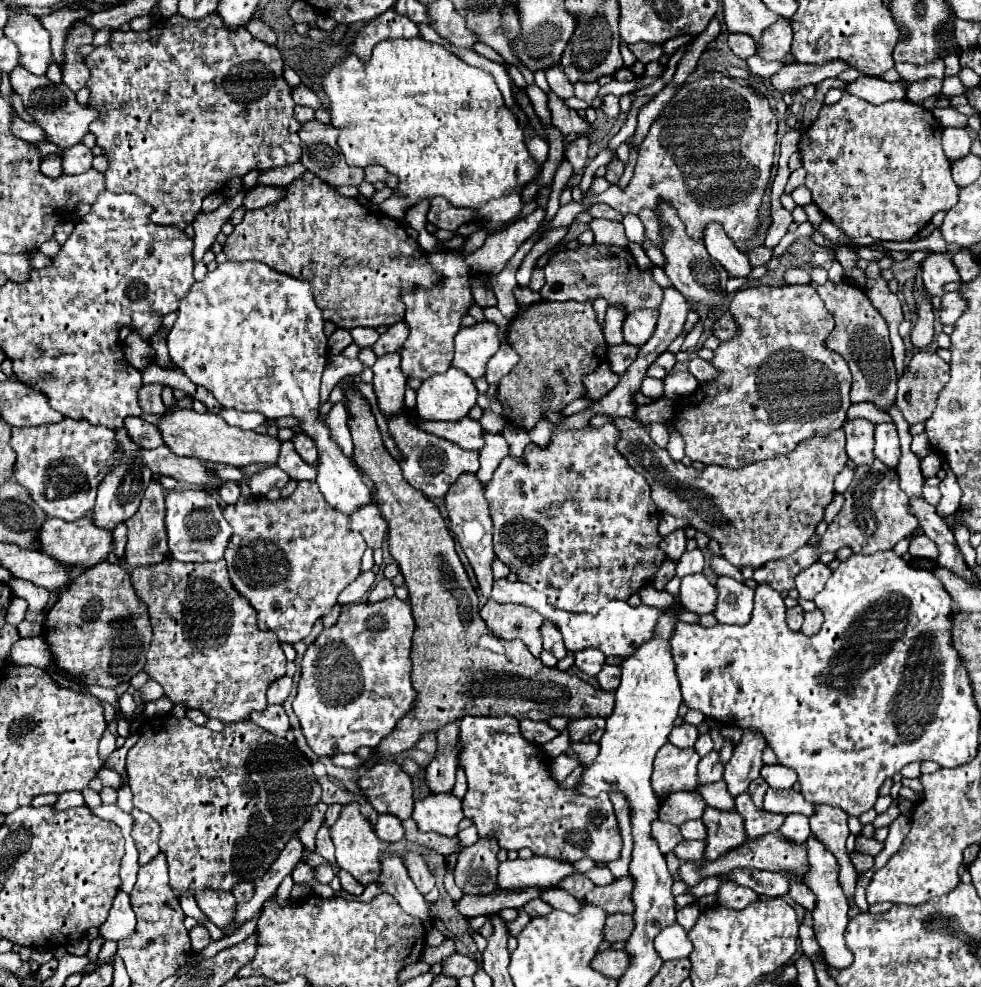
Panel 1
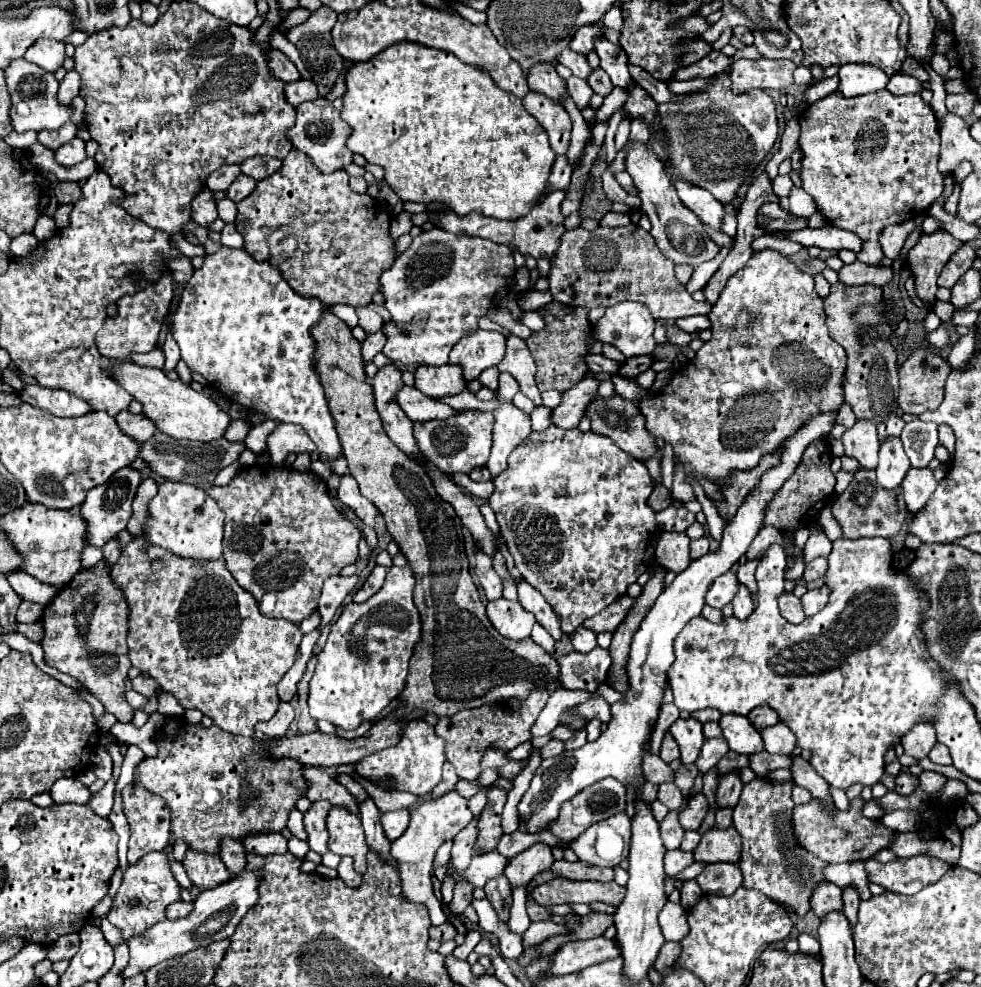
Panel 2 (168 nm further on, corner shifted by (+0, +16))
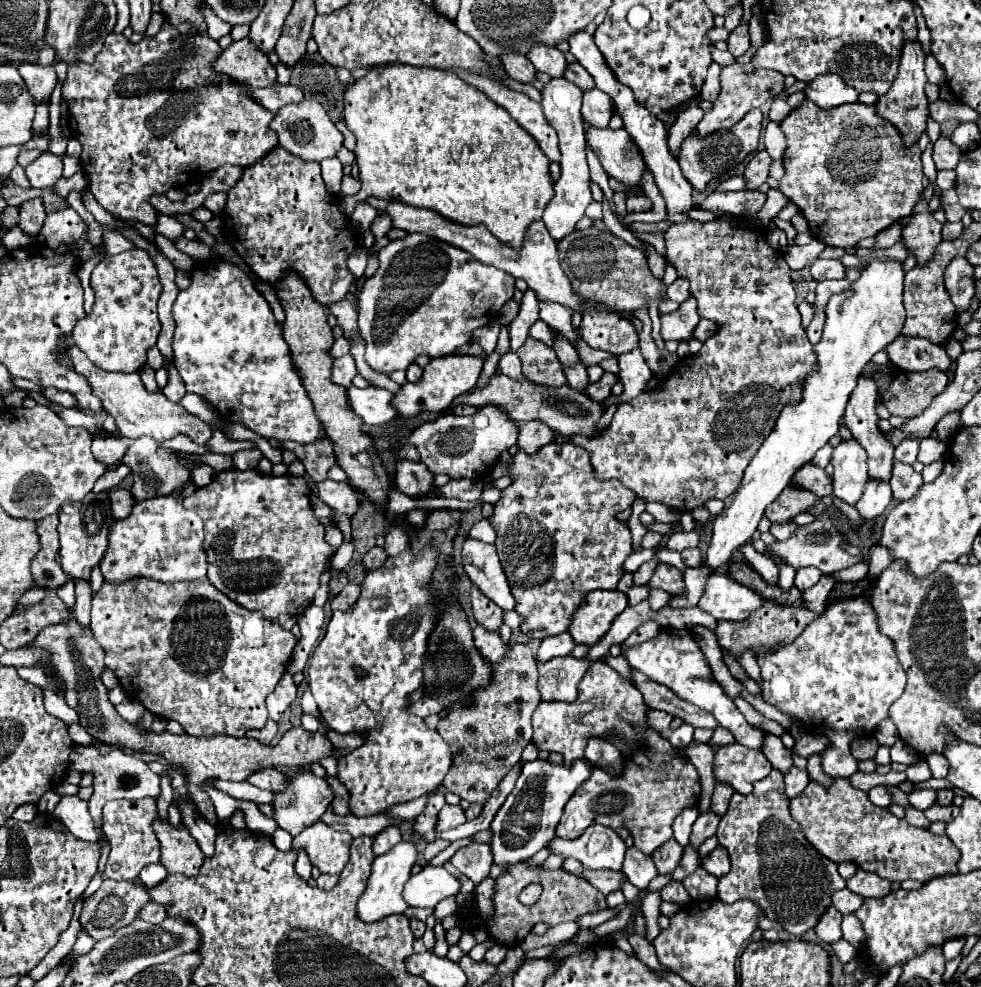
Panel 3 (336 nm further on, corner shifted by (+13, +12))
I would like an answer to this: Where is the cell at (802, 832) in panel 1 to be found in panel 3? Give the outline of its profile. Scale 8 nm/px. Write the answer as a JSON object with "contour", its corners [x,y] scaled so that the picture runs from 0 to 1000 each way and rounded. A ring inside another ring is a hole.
{"contour":[[[807,776],[807,778],[801,782],[801,804],[803,804],[805,809],[813,806],[813,804],[822,798],[824,792],[826,792],[824,782],[822,782],[822,780],[815,780],[813,776]]]}

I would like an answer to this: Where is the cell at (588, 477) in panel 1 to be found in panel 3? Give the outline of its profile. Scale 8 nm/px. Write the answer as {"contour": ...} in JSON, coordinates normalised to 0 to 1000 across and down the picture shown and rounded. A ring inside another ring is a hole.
{"contour":[[[561,448],[550,454],[546,462],[526,458],[522,482],[524,490],[512,496],[512,505],[504,513],[499,531],[508,541],[508,563],[522,604],[526,606],[524,618],[530,624],[530,640],[538,646],[552,648],[555,644],[567,644],[579,638],[583,620],[587,620],[591,608],[595,608],[599,600],[628,598],[628,592],[636,582],[634,569],[644,561],[644,543],[638,529],[630,529],[626,521],[642,515],[648,501],[628,486],[608,486],[599,458],[583,448]]]}

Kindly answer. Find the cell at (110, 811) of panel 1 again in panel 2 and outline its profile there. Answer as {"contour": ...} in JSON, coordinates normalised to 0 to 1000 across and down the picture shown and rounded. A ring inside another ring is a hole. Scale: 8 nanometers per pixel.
{"contour":[[[60,788],[52,798],[52,809],[58,815],[66,815],[66,813],[91,815],[93,806],[95,806],[93,800],[89,796],[85,796],[78,788]]]}

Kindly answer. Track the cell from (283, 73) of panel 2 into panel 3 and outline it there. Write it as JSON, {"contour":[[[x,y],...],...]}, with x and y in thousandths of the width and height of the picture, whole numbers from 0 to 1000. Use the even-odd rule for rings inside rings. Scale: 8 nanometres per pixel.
{"contour":[[[255,41],[236,43],[226,55],[218,61],[216,69],[234,77],[243,85],[251,85],[255,89],[269,89],[281,85],[281,71],[273,63],[271,57],[265,57],[261,49],[257,49]]]}

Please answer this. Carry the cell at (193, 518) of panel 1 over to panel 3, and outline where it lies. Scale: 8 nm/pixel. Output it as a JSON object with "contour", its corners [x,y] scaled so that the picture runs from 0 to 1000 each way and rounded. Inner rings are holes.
{"contour":[[[161,503],[139,511],[130,525],[116,529],[110,543],[110,559],[102,569],[108,590],[124,592],[135,586],[155,586],[161,590],[202,588],[210,584],[210,559],[206,527],[190,517],[179,503]]]}

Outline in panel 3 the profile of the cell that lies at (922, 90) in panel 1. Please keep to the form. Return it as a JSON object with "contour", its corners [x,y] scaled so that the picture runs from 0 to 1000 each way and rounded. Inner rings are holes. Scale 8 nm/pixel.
{"contour":[[[944,57],[944,77],[946,77],[946,83],[950,85],[962,85],[964,83],[964,77],[962,77],[962,69],[958,69],[958,65],[954,63],[952,57]]]}

